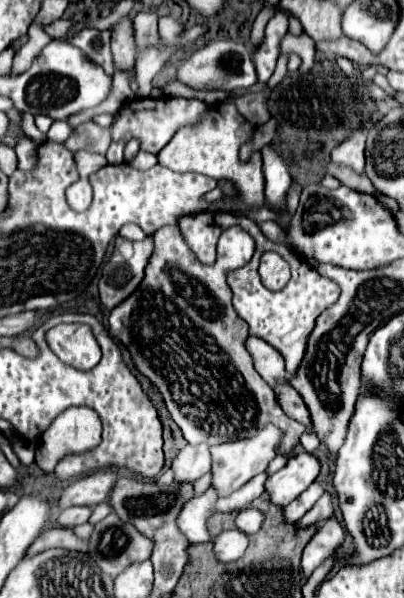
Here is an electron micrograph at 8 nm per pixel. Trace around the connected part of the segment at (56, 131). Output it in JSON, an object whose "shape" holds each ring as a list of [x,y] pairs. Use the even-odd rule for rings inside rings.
{"shape":[[[54,121],[50,131],[46,133],[46,139],[56,141],[56,143],[64,143],[70,133],[72,133],[72,127],[68,125],[68,121]]]}

